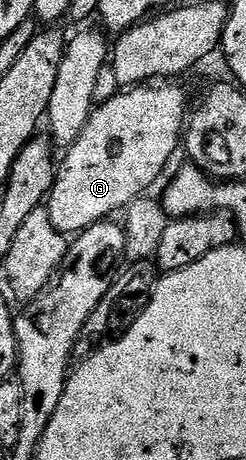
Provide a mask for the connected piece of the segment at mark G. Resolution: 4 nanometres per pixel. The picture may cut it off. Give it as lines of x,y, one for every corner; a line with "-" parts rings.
141,85
121,90
113,99
99,104
93,110
86,129
78,141
67,148
68,155
59,164
56,183
46,200
48,219
66,237
75,236
96,223
105,222
115,211
123,212
145,194
147,187
156,183
156,178
164,171
164,166
172,159
176,147
181,146
186,130
186,107
184,111
184,91
180,85

